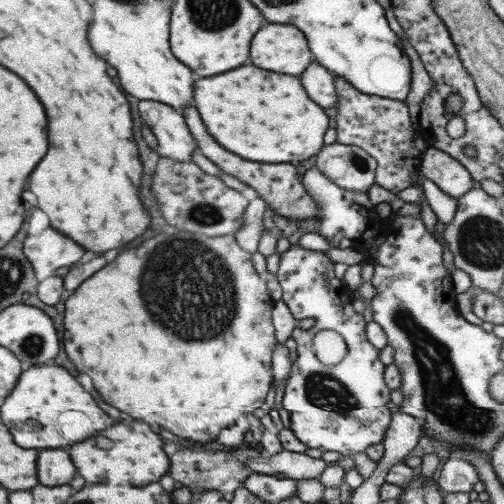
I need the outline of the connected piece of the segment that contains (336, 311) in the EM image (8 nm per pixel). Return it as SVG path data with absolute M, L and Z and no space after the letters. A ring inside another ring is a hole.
M296 243L279 255L276 279L283 290L281 299L298 322L291 337L298 345L296 361L282 402L290 413L289 429L307 448L334 450L342 458L352 458L352 454L383 442L393 416L386 406L391 402L391 390L384 379L386 366L379 358L381 350L368 341L364 314L352 307L354 291L334 275L335 262L326 253ZM326 329L338 332L348 345L346 356L336 366L324 366L311 351L315 334Z

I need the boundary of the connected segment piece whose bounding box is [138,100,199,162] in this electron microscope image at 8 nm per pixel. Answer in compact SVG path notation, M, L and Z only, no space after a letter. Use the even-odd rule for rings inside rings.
M141 100L138 110L142 123L145 122L157 138L156 151L160 156L178 162L192 162L192 154L199 151L198 145L178 108L162 102Z

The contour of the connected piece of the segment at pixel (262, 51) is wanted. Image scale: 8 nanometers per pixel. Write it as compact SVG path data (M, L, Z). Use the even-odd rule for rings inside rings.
M265 22L252 40L250 62L264 70L300 77L308 64L316 62L308 39L298 27Z

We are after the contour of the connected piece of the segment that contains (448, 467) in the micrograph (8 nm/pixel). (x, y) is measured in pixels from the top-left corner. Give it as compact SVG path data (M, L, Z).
M449 458L440 470L439 488L445 494L470 492L479 482L479 473L472 463L460 458Z

